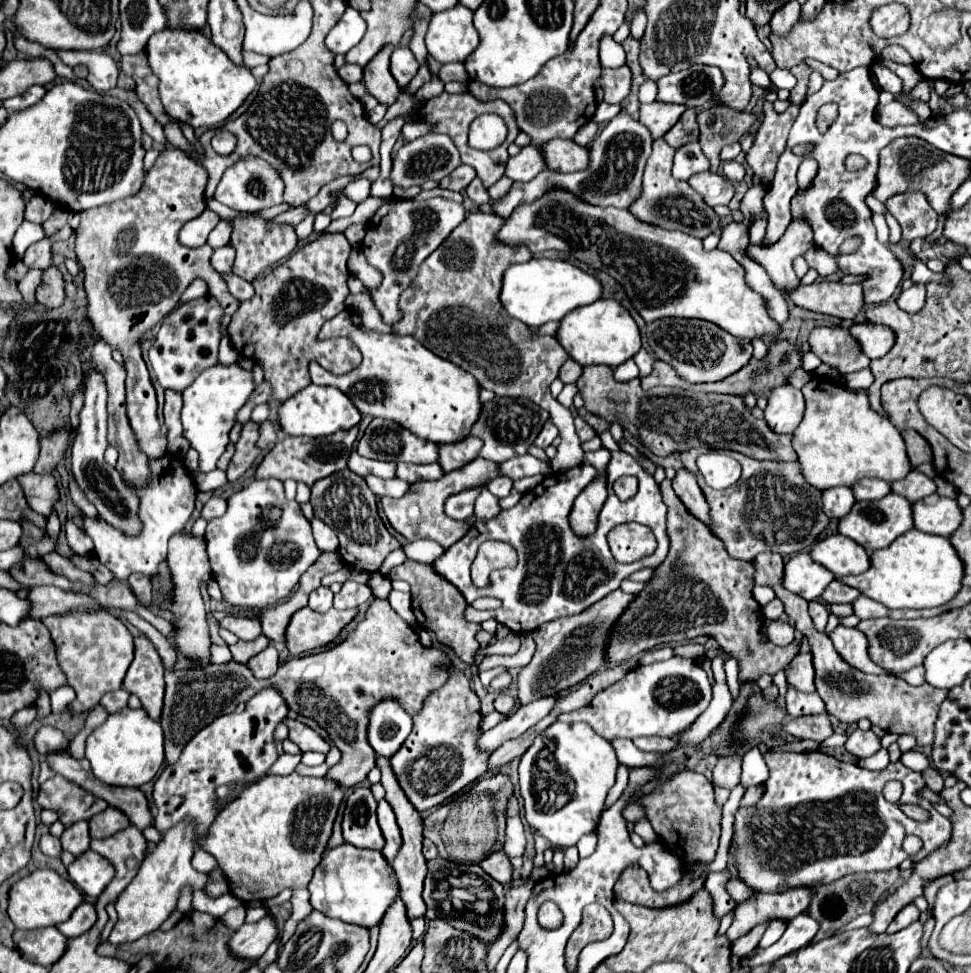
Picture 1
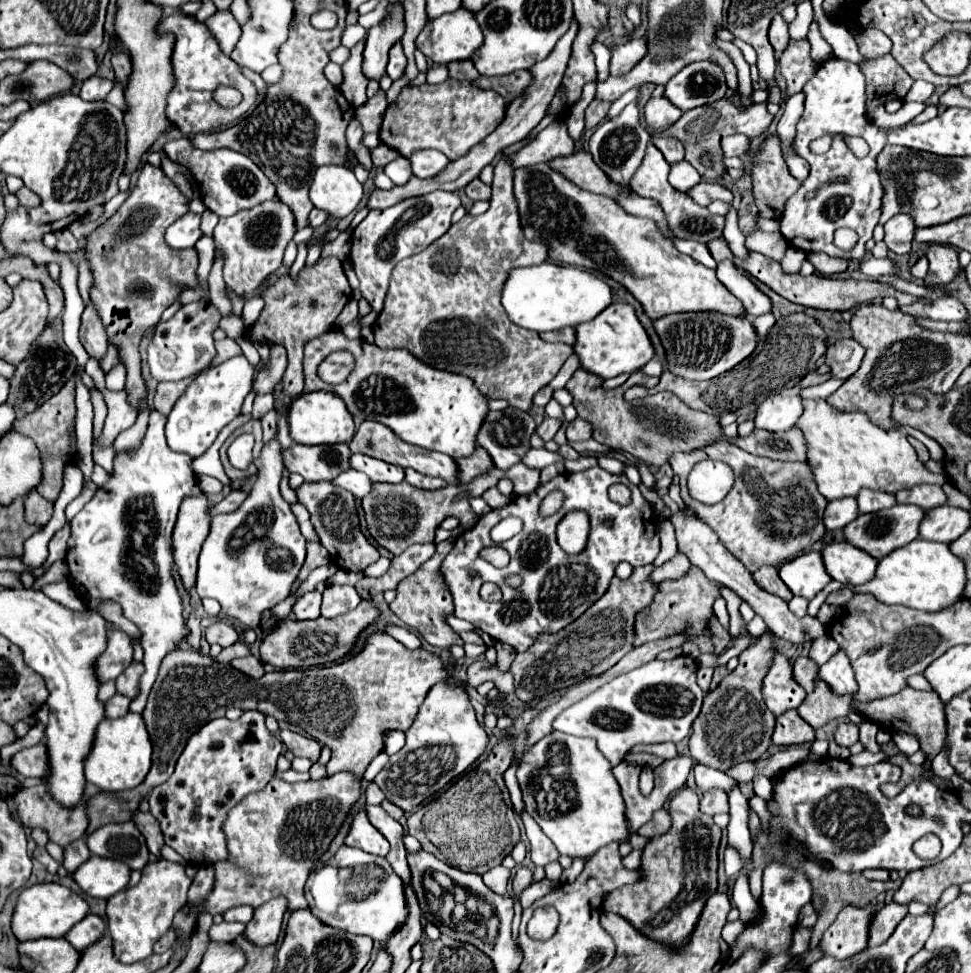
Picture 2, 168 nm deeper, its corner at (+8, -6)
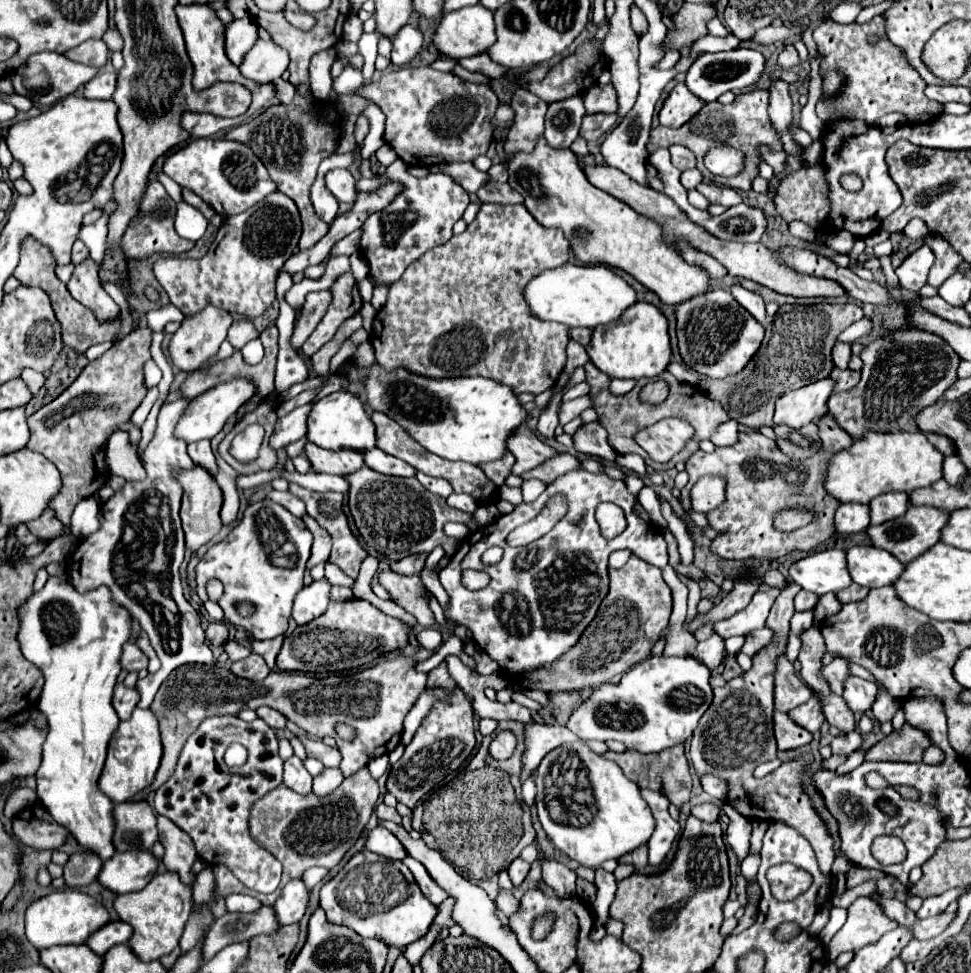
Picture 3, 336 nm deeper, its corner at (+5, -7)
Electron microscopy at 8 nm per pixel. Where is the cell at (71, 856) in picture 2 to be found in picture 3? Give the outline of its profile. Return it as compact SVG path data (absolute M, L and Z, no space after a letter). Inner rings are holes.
M82 850L82 852L76 852L68 858L68 862L64 866L64 880L72 888L86 886L96 880L100 868L102 868L100 856L96 856L94 852Z

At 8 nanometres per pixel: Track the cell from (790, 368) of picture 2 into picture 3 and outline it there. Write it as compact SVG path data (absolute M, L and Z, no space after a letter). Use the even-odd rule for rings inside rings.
M784 304L772 318L772 324L766 326L766 336L760 350L742 372L722 380L702 378L696 386L702 388L710 400L722 404L728 416L738 424L748 428L760 428L762 424L772 426L776 400L786 392L828 378L832 372L830 354L838 334L862 320L862 316L864 312L856 304Z

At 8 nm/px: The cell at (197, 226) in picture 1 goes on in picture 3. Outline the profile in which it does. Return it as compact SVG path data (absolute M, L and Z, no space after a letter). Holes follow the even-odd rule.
M180 202L174 226L176 226L178 236L196 242L196 240L200 240L204 236L206 228L208 228L208 220L202 216L202 212L192 208L190 204Z

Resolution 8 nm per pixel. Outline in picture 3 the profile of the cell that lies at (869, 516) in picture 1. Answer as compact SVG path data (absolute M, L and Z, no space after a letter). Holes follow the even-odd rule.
M910 506L906 510L906 514L900 516L898 520L890 520L890 522L878 524L878 526L868 526L866 534L872 542L872 546L890 552L898 560L902 560L902 564L906 564L906 562L914 560L916 556L920 556L922 552L926 552L928 548L932 548L940 540L940 530L946 522L948 522L948 514L944 510L938 510L932 506Z

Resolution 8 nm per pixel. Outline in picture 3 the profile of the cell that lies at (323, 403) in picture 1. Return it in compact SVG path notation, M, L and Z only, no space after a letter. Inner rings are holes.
M332 392L324 398L318 398L314 402L314 408L310 410L310 420L308 420L308 432L306 432L308 442L326 448L326 450L342 450L342 448L352 448L352 450L370 450L374 448L376 434L374 434L374 424L364 412L364 404L360 402L358 396L350 392Z

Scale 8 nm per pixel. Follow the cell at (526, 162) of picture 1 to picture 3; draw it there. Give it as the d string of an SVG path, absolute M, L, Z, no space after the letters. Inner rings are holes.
M572 96L570 100L554 102L546 112L546 130L544 138L552 148L570 148L576 140L580 122L584 116L582 96Z

